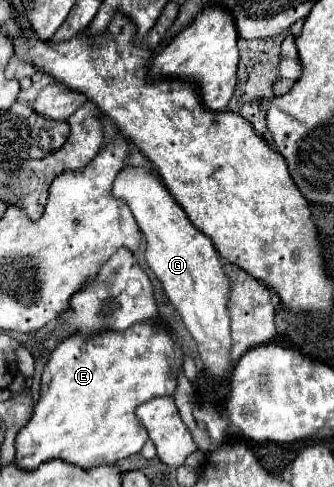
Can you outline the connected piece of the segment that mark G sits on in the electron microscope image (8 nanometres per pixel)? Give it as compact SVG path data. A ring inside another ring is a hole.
M124 168L114 180L112 194L128 202L146 238L146 262L162 282L174 308L180 312L190 336L196 340L204 368L216 380L224 380L234 370L234 364L230 360L232 338L228 316L230 280L222 268L212 240L190 222L182 206L166 190L166 186L146 168Z

